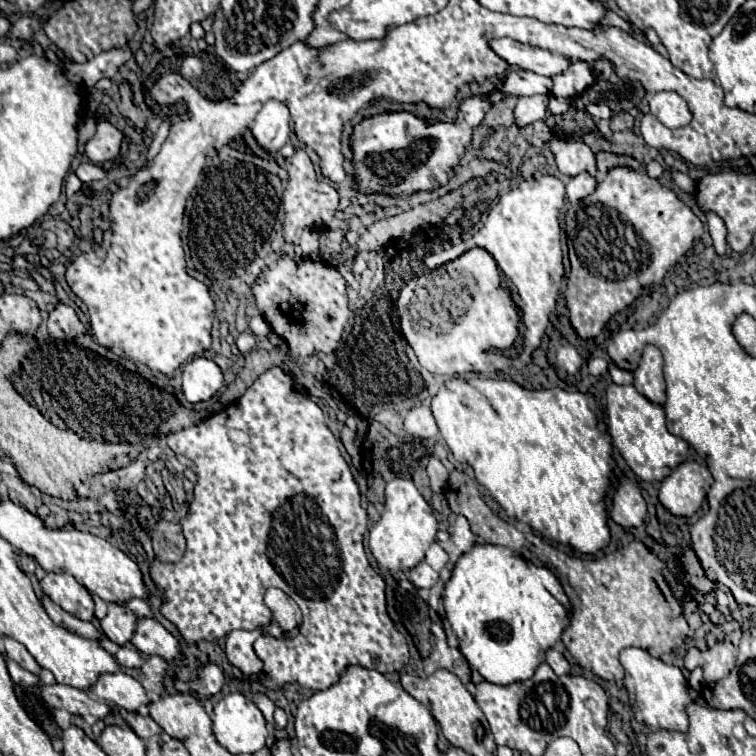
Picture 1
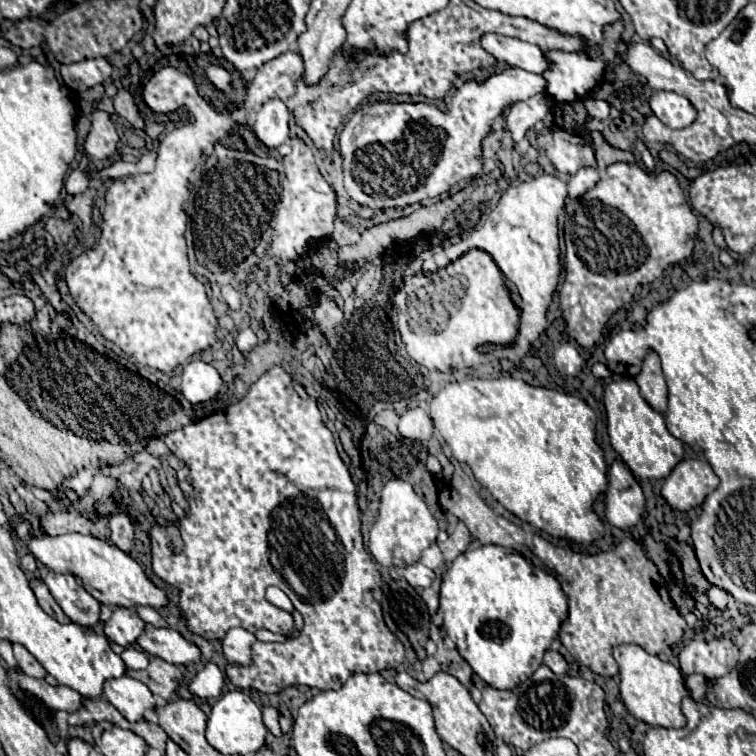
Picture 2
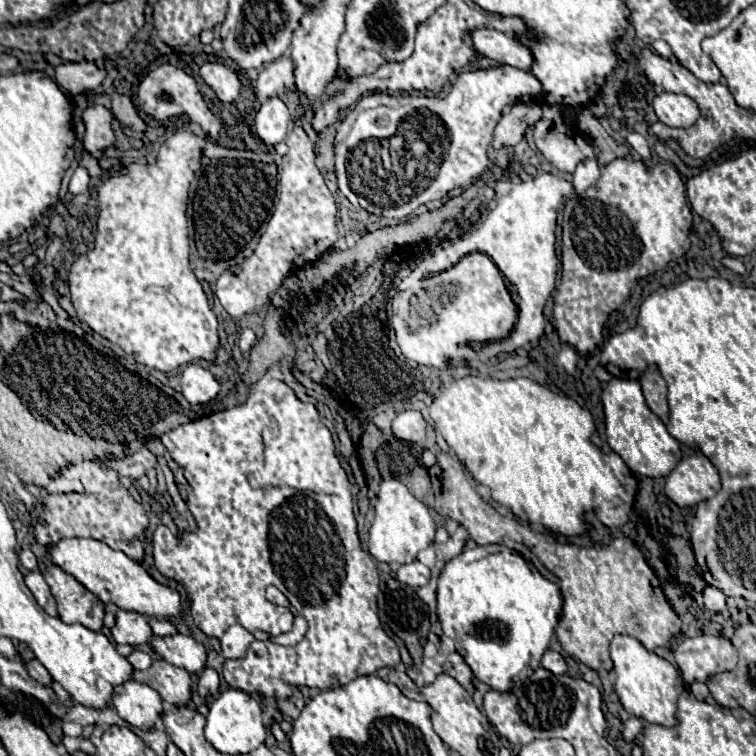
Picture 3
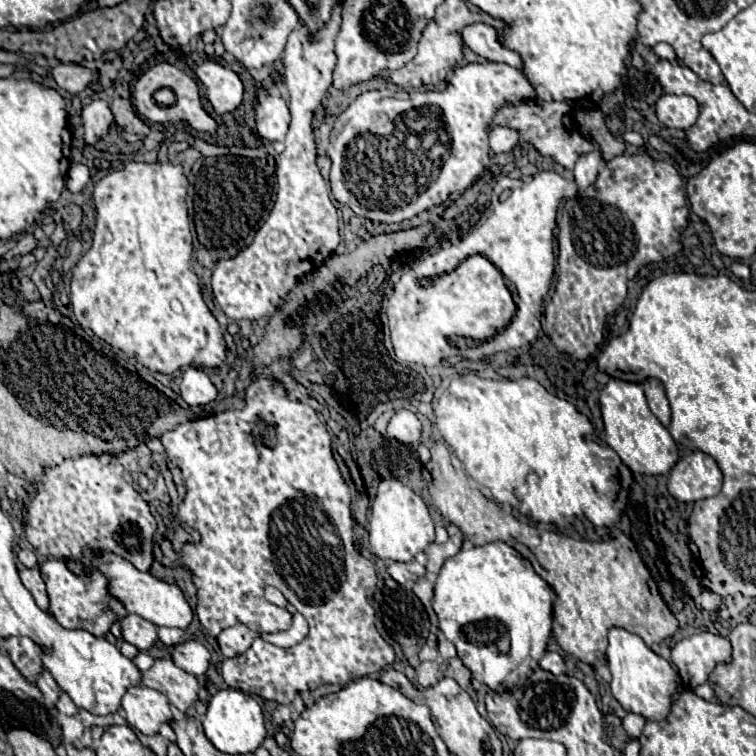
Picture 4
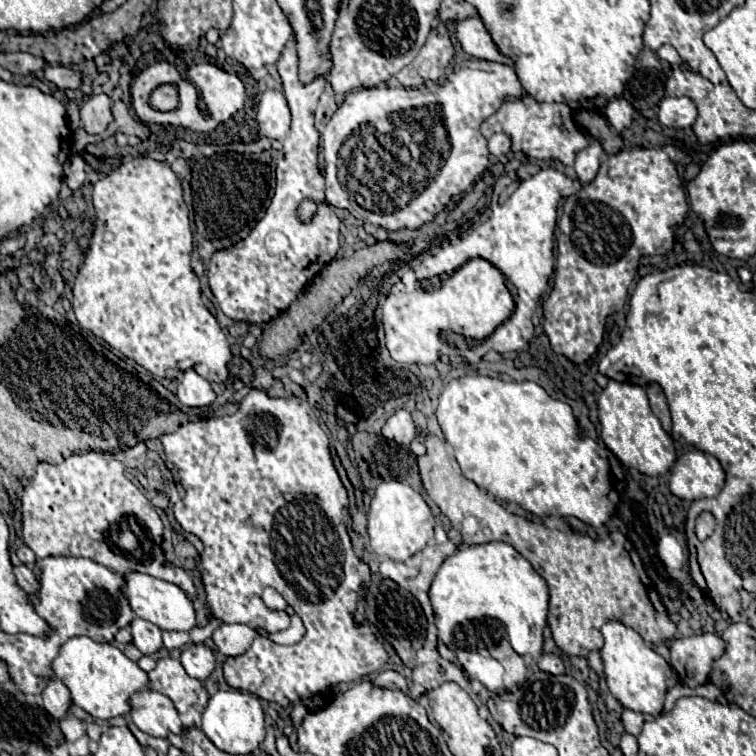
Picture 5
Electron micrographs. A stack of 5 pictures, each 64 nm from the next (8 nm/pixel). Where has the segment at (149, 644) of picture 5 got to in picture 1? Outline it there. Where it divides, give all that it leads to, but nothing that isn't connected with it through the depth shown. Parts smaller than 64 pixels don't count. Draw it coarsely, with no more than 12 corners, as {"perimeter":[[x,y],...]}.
{"perimeter":[[108,604],[100,628],[124,646],[136,630],[136,616],[124,604]]}

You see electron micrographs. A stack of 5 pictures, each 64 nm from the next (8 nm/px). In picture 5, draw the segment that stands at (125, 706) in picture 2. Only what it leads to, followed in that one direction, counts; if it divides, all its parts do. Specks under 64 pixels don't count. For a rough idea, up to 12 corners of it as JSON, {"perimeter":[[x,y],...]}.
{"perimeter":[[134,692],[130,718],[144,734],[182,734],[184,724],[168,696]]}

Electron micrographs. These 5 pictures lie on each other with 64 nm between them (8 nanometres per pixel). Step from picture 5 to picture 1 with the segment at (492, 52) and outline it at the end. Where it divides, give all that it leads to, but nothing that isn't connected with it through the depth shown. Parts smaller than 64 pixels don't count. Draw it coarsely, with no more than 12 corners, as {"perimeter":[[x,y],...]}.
{"perimeter":[[492,40],[510,66],[542,76],[568,70],[570,60],[548,50]]}

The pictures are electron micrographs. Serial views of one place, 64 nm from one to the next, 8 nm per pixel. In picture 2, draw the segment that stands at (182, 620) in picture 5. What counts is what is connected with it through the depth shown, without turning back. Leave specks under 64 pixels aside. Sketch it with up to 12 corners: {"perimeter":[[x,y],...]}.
{"perimeter":[[10,534],[48,570],[74,574],[102,604],[160,608],[156,588],[120,548],[90,534]]}

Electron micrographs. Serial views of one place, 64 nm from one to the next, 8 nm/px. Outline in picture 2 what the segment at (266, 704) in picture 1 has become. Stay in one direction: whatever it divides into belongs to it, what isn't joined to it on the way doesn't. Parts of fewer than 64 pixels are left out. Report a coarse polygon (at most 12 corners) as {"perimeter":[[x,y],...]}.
{"perimeter":[[262,706],[264,724],[270,732],[280,737],[278,710]]}

